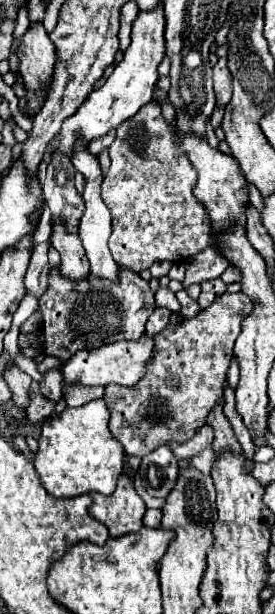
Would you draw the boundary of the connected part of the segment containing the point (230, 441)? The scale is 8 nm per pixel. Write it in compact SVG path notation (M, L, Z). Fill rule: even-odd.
M215 407L215 411L211 411L211 415L207 417L207 423L215 431L215 441L213 441L213 453L215 453L215 457L219 455L219 451L225 451L225 449L233 451L235 455L243 455L243 449L241 449L235 433L233 433L225 413L223 413L223 407Z

